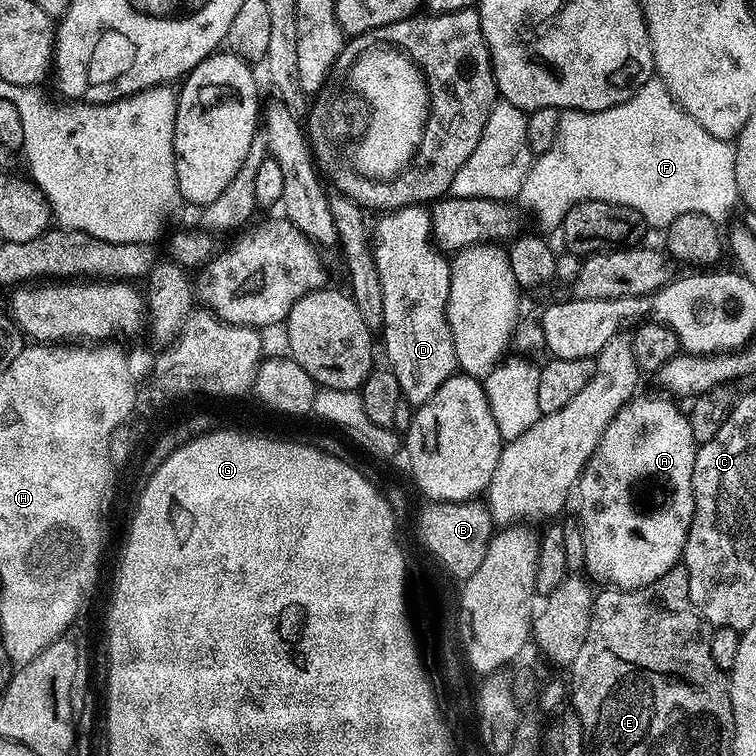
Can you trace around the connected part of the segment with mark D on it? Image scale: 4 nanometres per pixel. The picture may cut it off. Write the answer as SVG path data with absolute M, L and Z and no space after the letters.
M427 207L398 208L381 216L384 217L377 222L376 232L374 228L374 253L382 282L386 364L398 378L401 397L419 406L458 368L446 314L450 264L432 242Z

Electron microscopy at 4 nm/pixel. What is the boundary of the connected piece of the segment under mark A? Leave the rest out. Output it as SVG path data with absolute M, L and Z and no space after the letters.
M642 396L629 400L622 410L618 410L578 481L578 523L586 546L584 567L589 577L597 576L605 580L605 585L617 588L641 588L654 582L654 578L662 578L666 570L681 563L694 514L692 475L698 445L690 434L688 417L671 404L671 399Z

